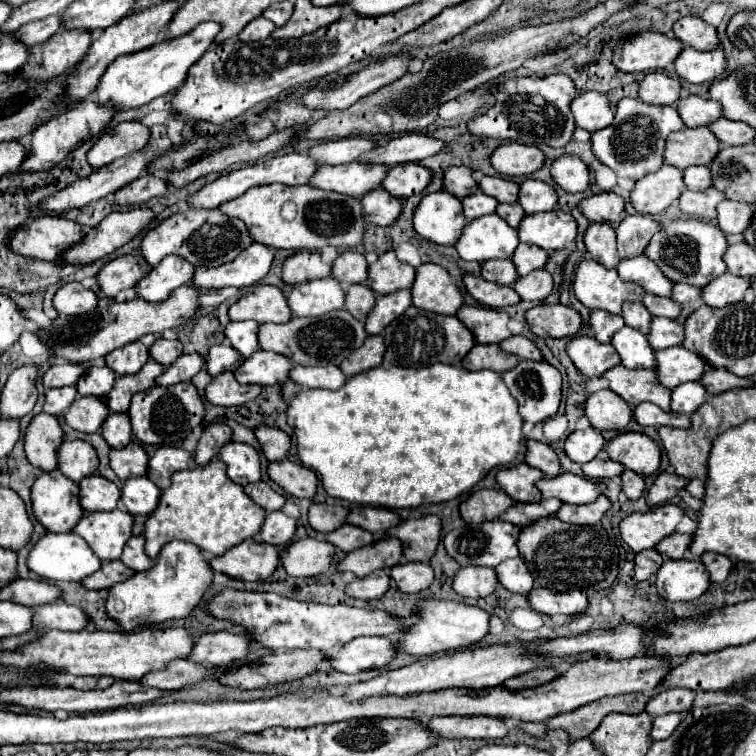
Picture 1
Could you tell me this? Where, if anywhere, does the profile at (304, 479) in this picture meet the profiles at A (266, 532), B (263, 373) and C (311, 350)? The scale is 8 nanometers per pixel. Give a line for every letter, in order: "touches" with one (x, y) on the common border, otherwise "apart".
A: apart
B: apart
C: apart

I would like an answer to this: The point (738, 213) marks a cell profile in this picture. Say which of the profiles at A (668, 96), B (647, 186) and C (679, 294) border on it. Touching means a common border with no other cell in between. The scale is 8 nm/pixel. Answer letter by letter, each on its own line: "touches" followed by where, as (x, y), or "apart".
A: apart
B: apart
C: apart

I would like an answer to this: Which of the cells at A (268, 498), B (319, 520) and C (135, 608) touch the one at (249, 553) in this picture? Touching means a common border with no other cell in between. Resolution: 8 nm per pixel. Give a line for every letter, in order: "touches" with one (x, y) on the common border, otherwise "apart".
A: apart
B: apart
C: touches (209, 565)

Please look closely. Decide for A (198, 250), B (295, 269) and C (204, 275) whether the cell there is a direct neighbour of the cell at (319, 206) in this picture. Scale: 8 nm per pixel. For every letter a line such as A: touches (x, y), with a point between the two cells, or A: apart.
A: touches (238, 219)
B: touches (305, 250)
C: touches (264, 245)

